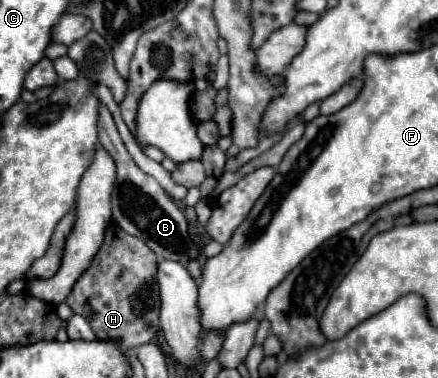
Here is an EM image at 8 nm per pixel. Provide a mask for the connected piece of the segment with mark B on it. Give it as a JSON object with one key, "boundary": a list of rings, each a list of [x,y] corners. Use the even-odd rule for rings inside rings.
{"boundary":[[[100,112],[100,124],[98,124],[98,134],[100,134],[100,144],[102,148],[114,158],[116,162],[116,186],[112,192],[112,218],[114,222],[124,228],[124,232],[144,240],[158,258],[162,260],[174,260],[180,264],[188,264],[190,260],[198,260],[200,258],[200,246],[196,246],[188,234],[188,220],[184,216],[184,212],[178,208],[178,204],[162,190],[162,186],[148,174],[144,174],[136,162],[132,160],[132,156],[128,154],[128,150],[122,144],[122,138],[116,130],[116,124],[112,120],[112,114]]]}

